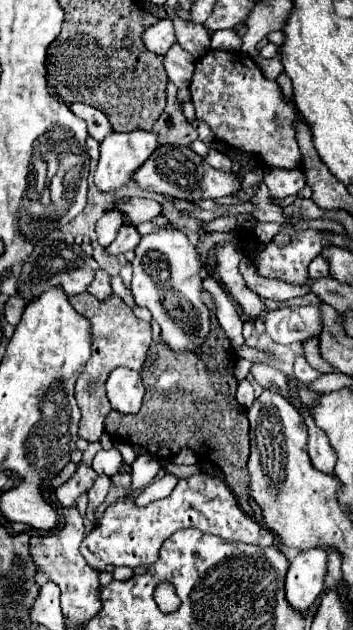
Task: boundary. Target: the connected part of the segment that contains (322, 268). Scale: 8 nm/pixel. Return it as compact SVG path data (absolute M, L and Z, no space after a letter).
M317 256L315 260L313 260L313 264L309 266L309 278L323 278L323 276L329 276L329 262L327 262L327 258L323 258L323 256Z

